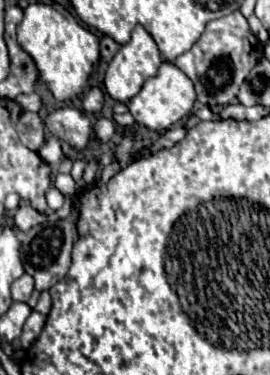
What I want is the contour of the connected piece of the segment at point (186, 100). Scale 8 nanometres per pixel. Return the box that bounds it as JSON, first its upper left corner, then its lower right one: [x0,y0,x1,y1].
[128,61,196,131]

